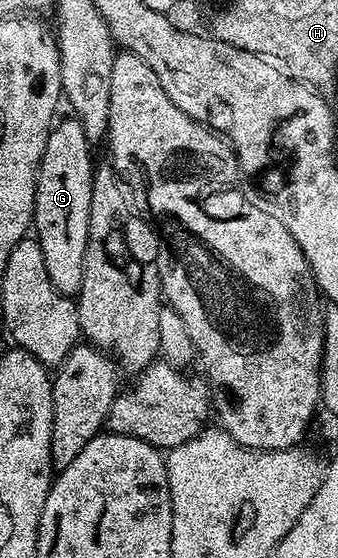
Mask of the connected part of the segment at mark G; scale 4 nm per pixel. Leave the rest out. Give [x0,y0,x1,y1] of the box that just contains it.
[33,117,95,296]

